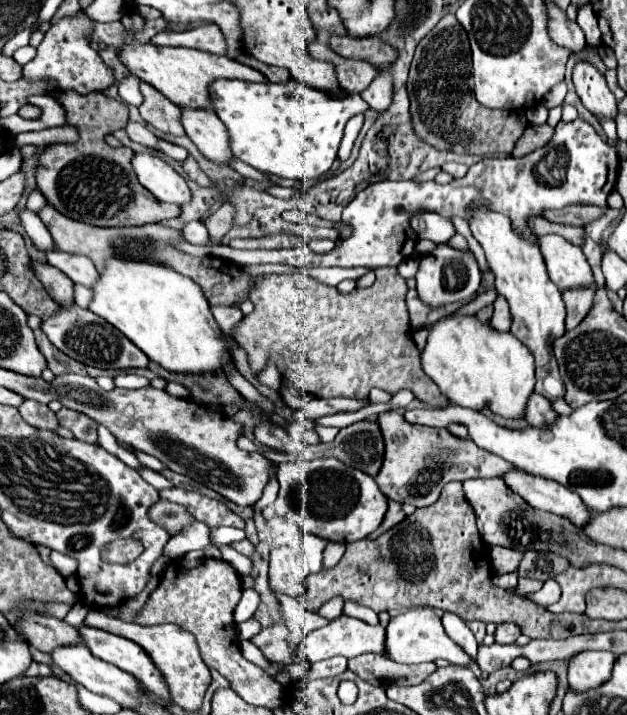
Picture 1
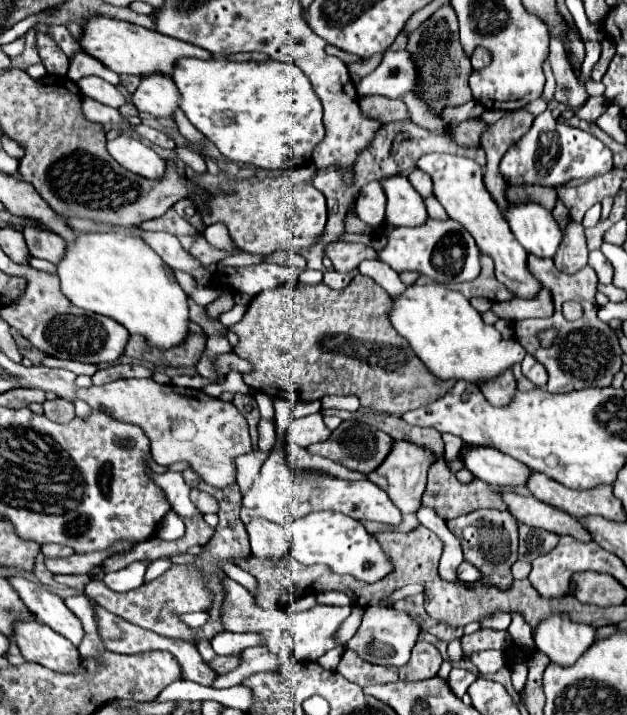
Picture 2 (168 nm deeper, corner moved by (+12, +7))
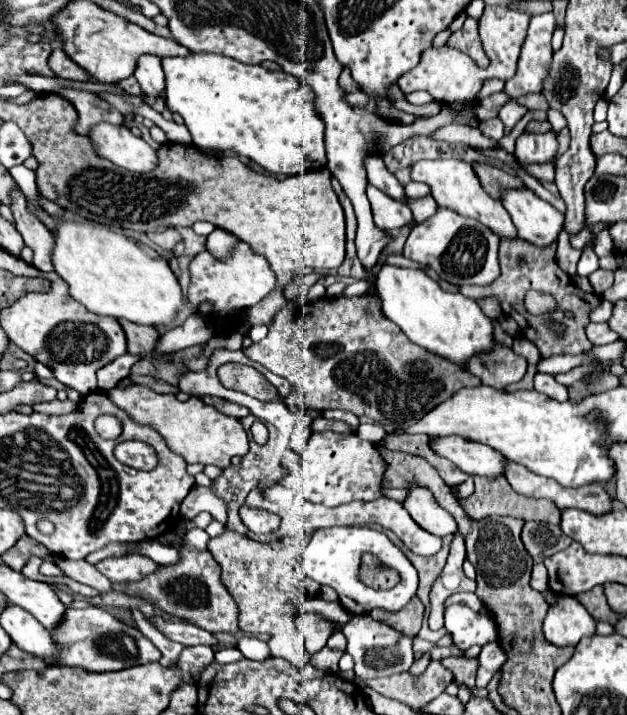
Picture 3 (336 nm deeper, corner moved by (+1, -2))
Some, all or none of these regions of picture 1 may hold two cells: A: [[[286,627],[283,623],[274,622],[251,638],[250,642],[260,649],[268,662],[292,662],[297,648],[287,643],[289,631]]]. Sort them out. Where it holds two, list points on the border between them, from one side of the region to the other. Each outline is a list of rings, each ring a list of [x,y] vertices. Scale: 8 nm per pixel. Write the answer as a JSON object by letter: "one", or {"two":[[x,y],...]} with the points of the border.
{"A":"one"}

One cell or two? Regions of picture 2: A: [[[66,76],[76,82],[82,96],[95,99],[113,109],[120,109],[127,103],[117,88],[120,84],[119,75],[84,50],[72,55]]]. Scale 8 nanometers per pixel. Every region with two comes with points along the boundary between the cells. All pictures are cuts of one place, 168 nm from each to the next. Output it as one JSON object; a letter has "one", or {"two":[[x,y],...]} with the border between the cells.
{"A":{"two":[[76,82],[85,76],[94,75],[104,78],[116,86]]}}

